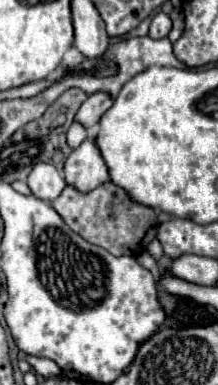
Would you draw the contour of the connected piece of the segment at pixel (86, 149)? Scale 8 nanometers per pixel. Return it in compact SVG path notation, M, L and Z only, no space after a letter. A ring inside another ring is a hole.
M89 134L83 144L65 160L65 180L81 192L89 192L109 180L109 168L93 134Z

